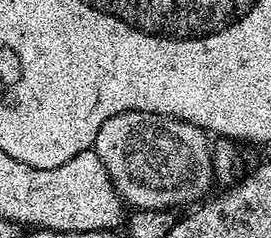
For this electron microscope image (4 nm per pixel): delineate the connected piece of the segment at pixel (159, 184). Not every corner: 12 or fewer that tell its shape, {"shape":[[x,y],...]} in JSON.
{"shape":[[117,113],[93,149],[131,209],[187,209],[216,182],[208,132]]}

